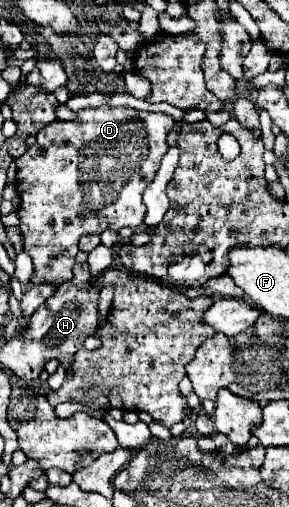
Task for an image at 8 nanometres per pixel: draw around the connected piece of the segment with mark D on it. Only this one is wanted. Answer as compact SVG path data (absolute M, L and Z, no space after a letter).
M102 105L102 107L90 107L90 109L82 109L76 113L76 119L72 121L54 121L54 123L48 123L40 129L38 133L38 141L26 149L26 153L18 159L16 167L18 167L18 173L16 173L16 191L20 195L20 231L22 231L22 243L24 243L24 251L32 257L34 261L34 277L32 277L32 283L34 285L42 285L42 283L48 283L48 285L62 285L64 281L70 281L72 279L72 267L74 267L76 260L76 253L78 253L78 241L82 235L90 235L90 233L102 233L106 229L110 231L118 231L122 227L140 227L142 221L144 221L144 213L146 213L146 207L142 203L142 193L144 189L148 187L148 183L154 179L158 167L160 167L160 159L162 155L168 151L168 143L166 143L166 135L168 131L174 127L174 119L170 115L164 115L164 113L146 113L146 111L136 111L136 109L130 109L130 107L108 107L108 105Z

